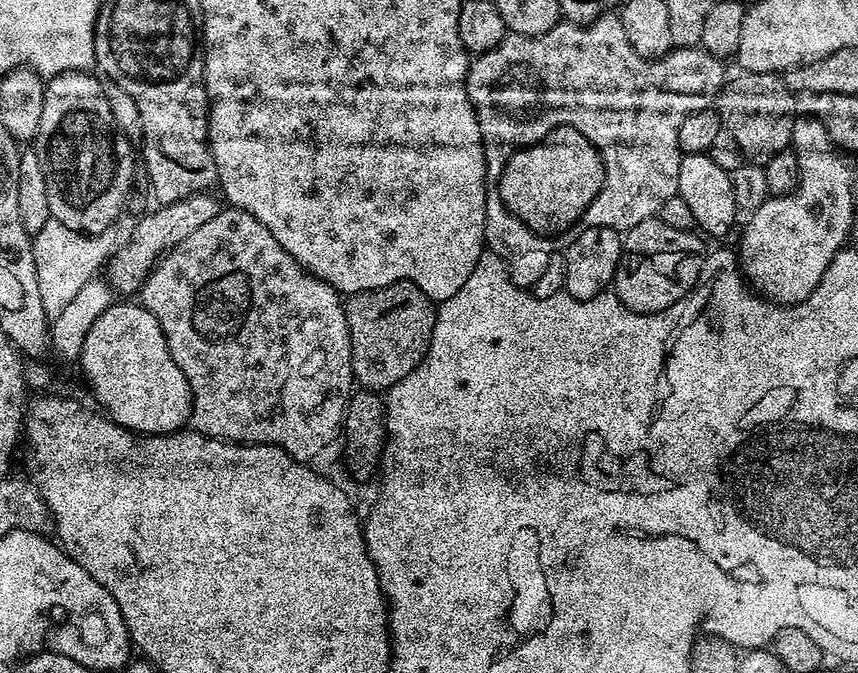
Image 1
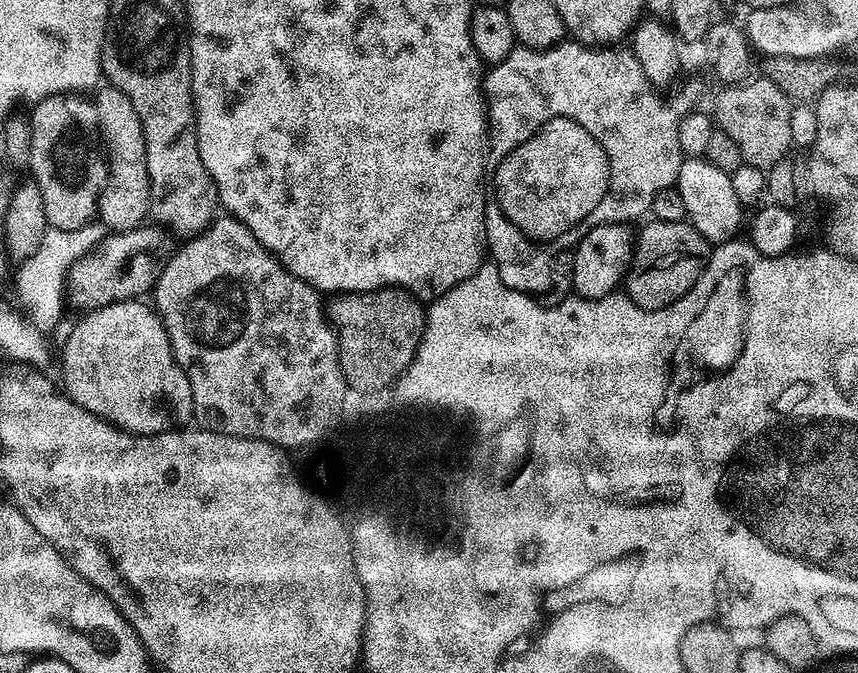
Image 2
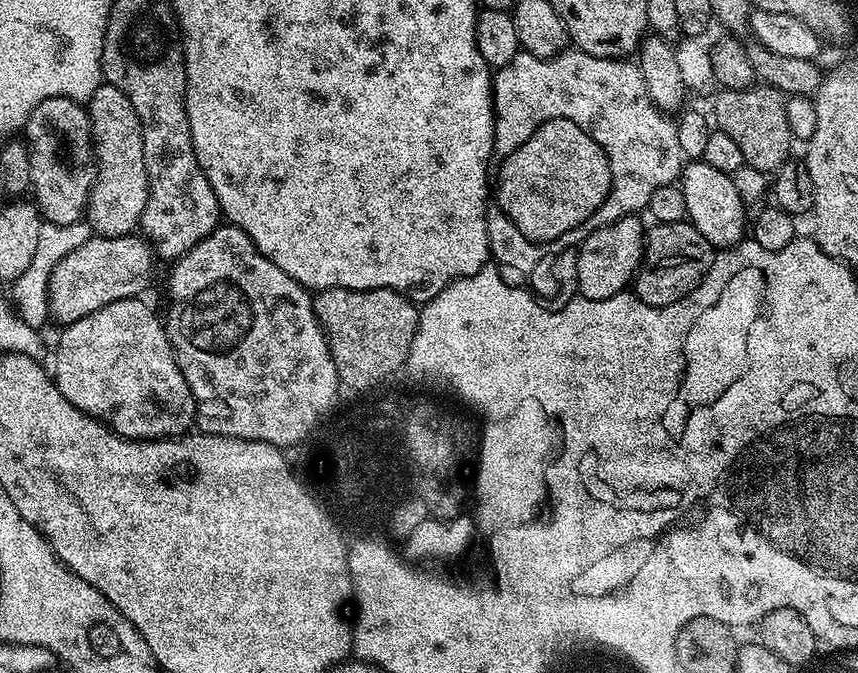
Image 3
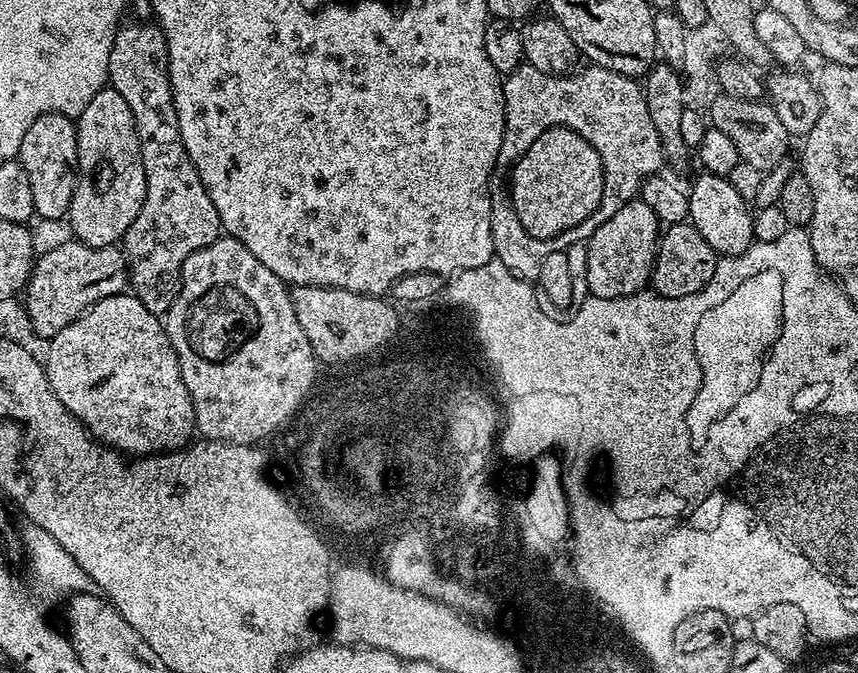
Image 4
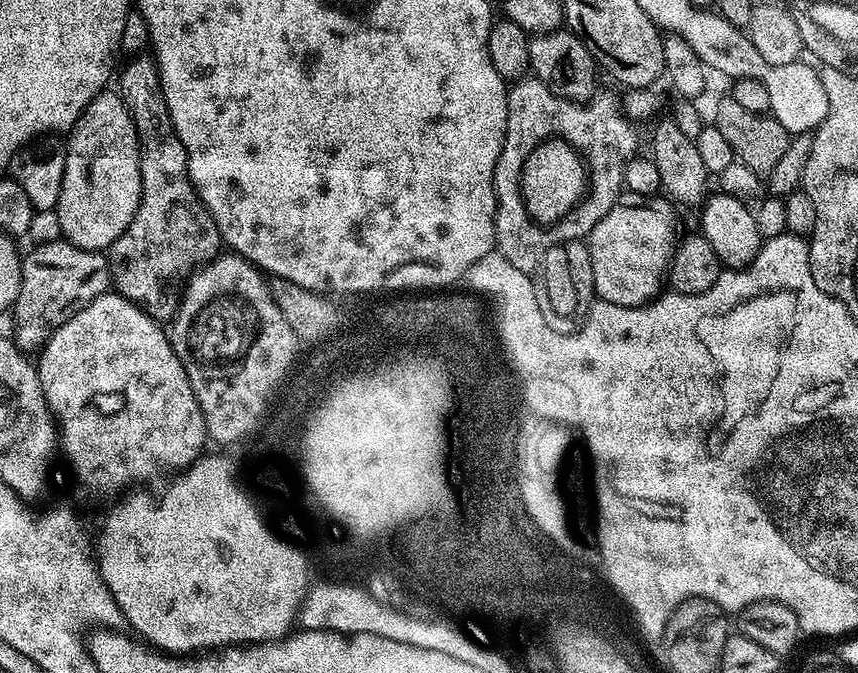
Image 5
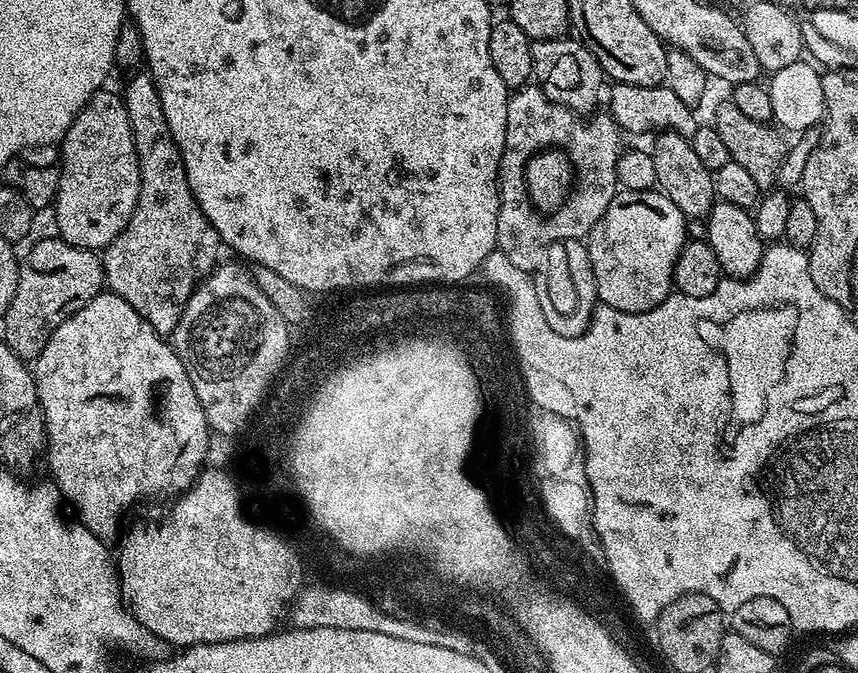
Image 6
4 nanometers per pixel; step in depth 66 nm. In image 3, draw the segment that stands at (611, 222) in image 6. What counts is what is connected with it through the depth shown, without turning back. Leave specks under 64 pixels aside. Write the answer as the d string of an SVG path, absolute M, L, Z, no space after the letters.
M639 215L623 216L612 224L594 230L578 245L579 295L585 300L601 300L625 291L633 283L640 261L644 258L646 224Z

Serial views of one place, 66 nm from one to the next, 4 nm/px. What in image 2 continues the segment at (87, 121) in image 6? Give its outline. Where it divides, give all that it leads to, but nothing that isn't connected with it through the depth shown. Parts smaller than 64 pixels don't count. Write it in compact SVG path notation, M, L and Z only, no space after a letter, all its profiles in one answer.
M104 86L96 94L94 103L100 119L100 131L110 153L110 175L104 186L104 195L100 197L98 212L113 233L128 232L132 228L141 227L149 219L152 207L152 187L142 122L138 118L138 110L134 110L134 102L130 102L122 90Z

